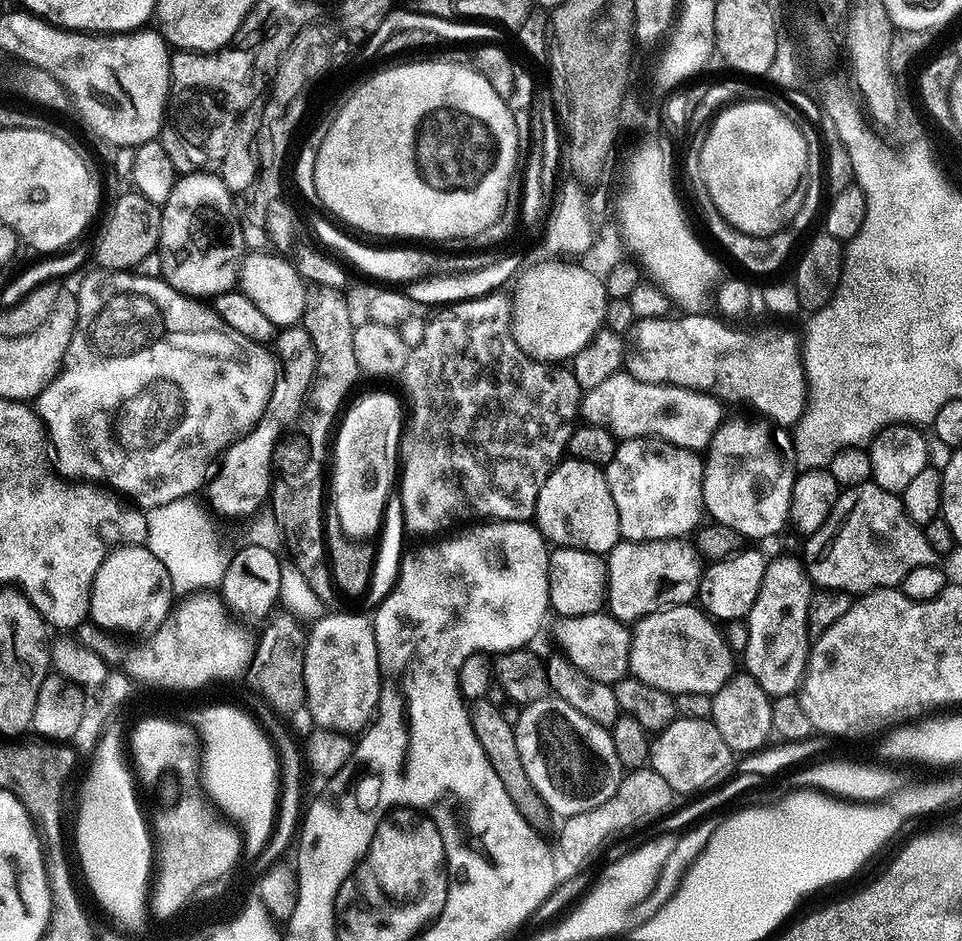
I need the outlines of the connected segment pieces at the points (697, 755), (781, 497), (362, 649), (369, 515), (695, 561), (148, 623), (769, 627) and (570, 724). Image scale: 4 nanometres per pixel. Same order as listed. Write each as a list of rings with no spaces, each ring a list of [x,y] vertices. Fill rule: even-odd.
[[[677,718],[670,722],[670,726],[655,733],[650,744],[650,766],[658,774],[662,774],[666,782],[670,782],[673,793],[676,794],[704,794],[717,789],[733,775],[737,764],[732,748],[726,746],[726,738],[718,734],[711,719]]]
[[[730,420],[713,431],[712,442],[706,449],[703,511],[707,515],[709,512],[715,523],[730,526],[741,538],[764,540],[776,536],[789,523],[790,494],[797,473],[792,472],[783,454],[772,445],[767,423]]]
[[[339,610],[329,611],[320,617],[319,620],[311,621],[310,627],[306,632],[304,641],[304,698],[308,713],[312,716],[312,722],[315,727],[329,728],[349,734],[360,734],[367,729],[368,725],[373,723],[374,717],[380,706],[380,658],[378,642],[376,641],[376,629],[373,621],[364,616],[359,616],[356,612],[338,612]]]
[[[368,392],[353,399],[334,432],[330,508],[336,511],[336,520],[345,533],[340,532],[353,541],[367,541],[381,531],[384,510],[398,484],[400,434],[406,423],[406,408],[397,396],[392,392]]]
[[[621,539],[607,553],[608,599],[607,611],[612,619],[635,622],[673,608],[679,604],[691,604],[700,591],[702,560],[695,547],[687,539],[635,540]]]
[[[130,544],[113,549],[108,557],[98,566],[98,574],[92,583],[88,615],[91,623],[108,634],[114,632],[146,632],[152,634],[168,619],[174,608],[174,589],[170,582],[170,574],[166,574],[166,566],[154,558],[147,546]]]
[[[780,556],[773,559],[764,576],[764,588],[756,599],[756,604],[748,612],[746,625],[749,630],[749,642],[742,653],[742,664],[747,675],[762,686],[762,690],[770,698],[793,695],[801,687],[804,672],[808,669],[808,654],[810,651],[810,633],[808,630],[808,611],[814,595],[814,585],[808,576],[808,570],[799,559],[792,556]]]
[[[549,694],[533,704],[525,704],[519,712],[520,717],[514,720],[518,753],[521,754],[526,778],[530,778],[534,792],[545,807],[547,805],[557,812],[560,818],[567,818],[582,814],[582,810],[594,810],[594,806],[602,806],[602,802],[618,794],[626,769],[622,758],[618,758],[618,750],[614,748],[614,738],[609,729],[598,726],[598,722],[590,722],[586,714],[578,714],[570,702],[555,694]]]

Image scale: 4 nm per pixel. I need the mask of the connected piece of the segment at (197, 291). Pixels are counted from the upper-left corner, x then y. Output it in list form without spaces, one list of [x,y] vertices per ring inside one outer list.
[[[196,172],[193,176],[181,175],[176,181],[174,190],[170,190],[170,198],[160,210],[160,268],[162,279],[184,296],[195,298],[215,298],[223,292],[233,291],[239,285],[240,272],[246,259],[244,243],[244,225],[241,209],[236,209],[237,197],[226,186],[219,175],[207,176],[204,172]]]

